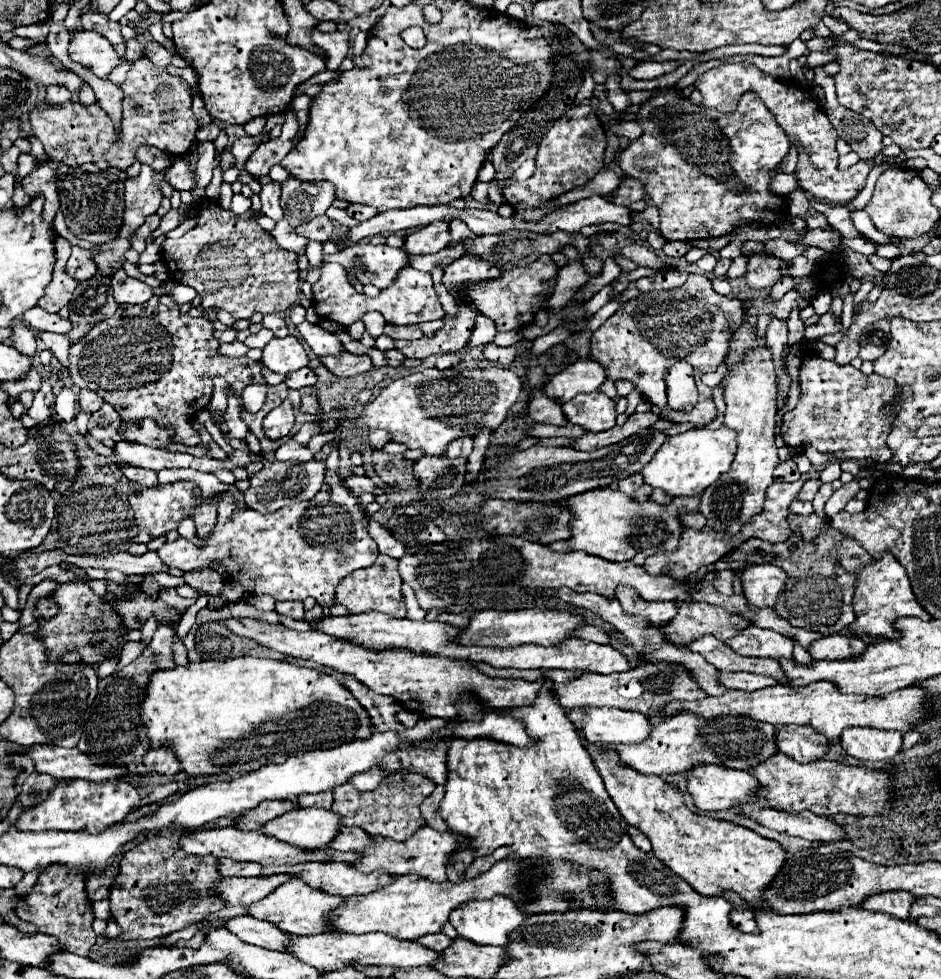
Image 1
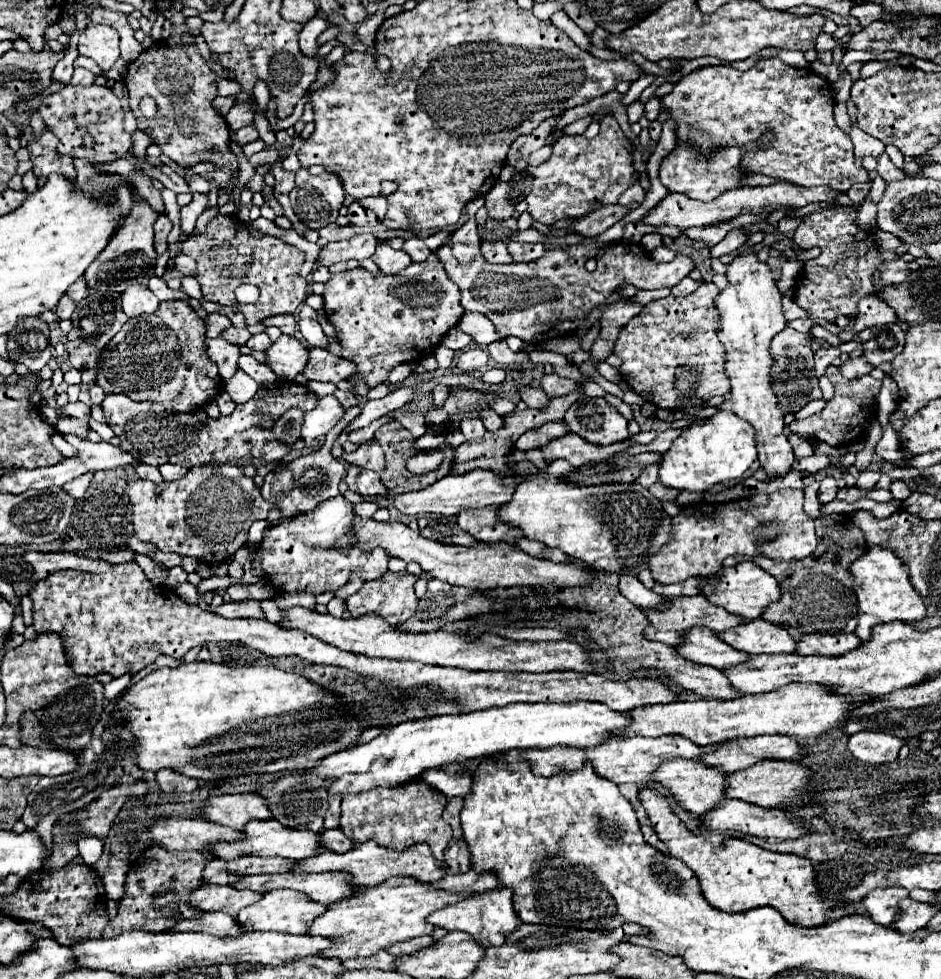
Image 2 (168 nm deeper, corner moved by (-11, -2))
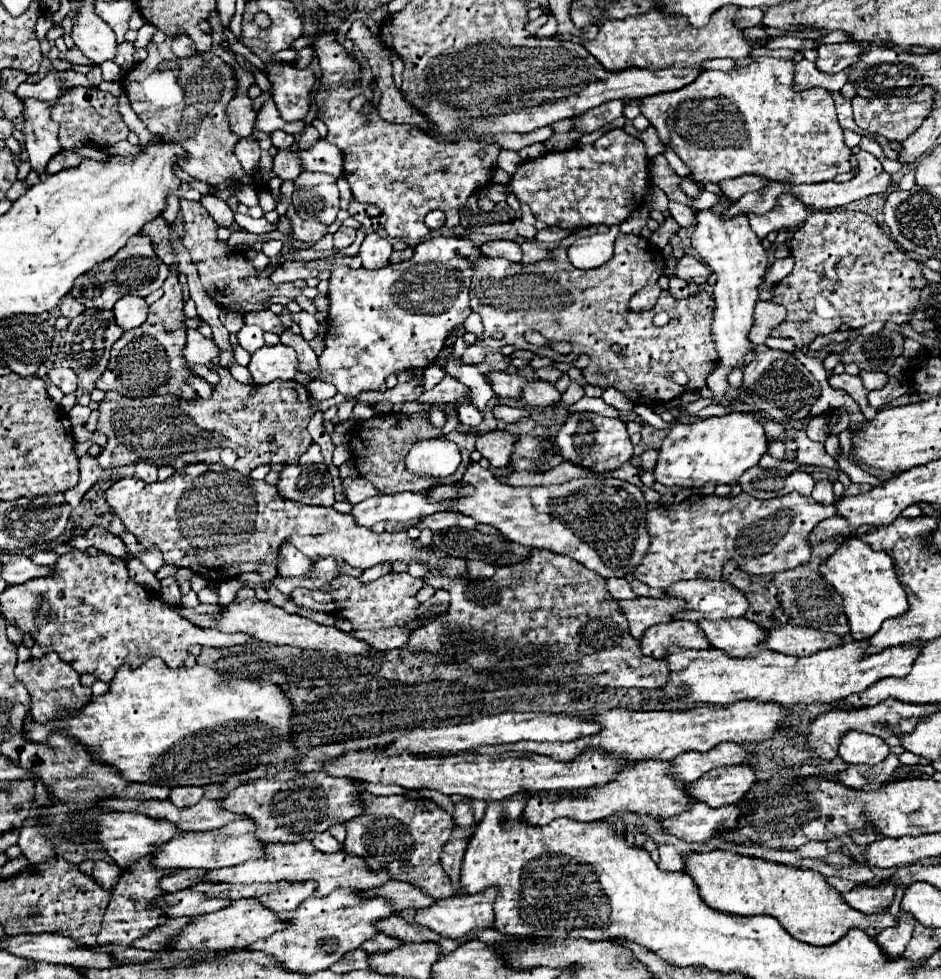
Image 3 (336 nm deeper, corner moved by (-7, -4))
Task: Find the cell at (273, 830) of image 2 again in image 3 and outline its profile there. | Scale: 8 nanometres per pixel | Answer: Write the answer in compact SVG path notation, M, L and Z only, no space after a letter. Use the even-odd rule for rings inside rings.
M239 818L223 828L209 830L209 832L181 832L175 836L175 840L169 840L163 844L159 852L153 852L153 868L161 870L175 870L175 868L203 868L203 870L215 870L223 866L235 866L253 858L263 856L263 842L255 838L255 824L251 820Z

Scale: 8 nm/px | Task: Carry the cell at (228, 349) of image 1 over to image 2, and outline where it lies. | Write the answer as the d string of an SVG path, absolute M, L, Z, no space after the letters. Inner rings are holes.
M215 338L215 340L207 340L207 352L209 358L215 360L215 364L219 366L219 376L222 380L229 380L237 372L237 360L241 356L239 346L223 338Z

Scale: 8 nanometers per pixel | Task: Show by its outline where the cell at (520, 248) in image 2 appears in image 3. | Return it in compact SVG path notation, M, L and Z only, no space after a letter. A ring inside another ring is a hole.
M523 242L521 248L523 248L523 260L521 262L527 262L527 264L535 264L539 260L545 260L551 254L549 248L539 246L537 242Z

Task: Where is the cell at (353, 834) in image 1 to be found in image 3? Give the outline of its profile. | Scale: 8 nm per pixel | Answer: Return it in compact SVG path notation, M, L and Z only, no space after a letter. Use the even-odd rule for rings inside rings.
M323 832L323 834L315 836L311 842L313 842L313 846L315 846L317 850L321 850L321 852L339 852L339 850L341 850L339 842L337 842L329 832Z

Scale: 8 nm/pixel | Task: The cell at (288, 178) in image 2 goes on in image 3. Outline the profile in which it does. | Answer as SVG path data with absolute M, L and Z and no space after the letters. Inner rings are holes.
M279 150L275 156L273 172L283 180L295 180L301 172L301 160L293 150Z

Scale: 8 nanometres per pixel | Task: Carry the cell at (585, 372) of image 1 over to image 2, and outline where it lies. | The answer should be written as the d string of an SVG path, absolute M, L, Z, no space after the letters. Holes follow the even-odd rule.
M549 374L549 376L543 376L541 388L545 390L545 394L549 398L555 398L555 396L565 396L569 392L575 392L579 388L579 384L571 378L563 378L559 374Z

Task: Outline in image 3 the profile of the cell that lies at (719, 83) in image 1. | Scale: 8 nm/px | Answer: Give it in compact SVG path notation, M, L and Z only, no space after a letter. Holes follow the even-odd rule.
M763 56L749 66L733 68L729 72L705 70L693 84L681 90L641 98L641 114L651 122L659 138L691 168L691 178L701 184L717 184L747 172L791 184L827 182L837 174L851 170L851 150L843 142L843 128L837 122L831 94L823 88L795 92L793 66L793 60Z

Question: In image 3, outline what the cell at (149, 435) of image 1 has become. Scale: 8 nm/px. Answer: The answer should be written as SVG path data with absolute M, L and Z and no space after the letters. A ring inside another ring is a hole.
M215 366L213 370L219 374L219 382L207 400L175 400L175 396L127 398L119 392L107 392L105 400L99 404L101 416L97 424L97 430L109 438L105 450L99 454L101 468L147 462L181 470L197 462L221 462L221 450L225 448L227 468L247 476L261 464L297 464L311 444L311 434L307 432L311 416L317 410L325 412L345 400L343 394L335 394L315 404L305 386L293 380L243 386L227 368Z

